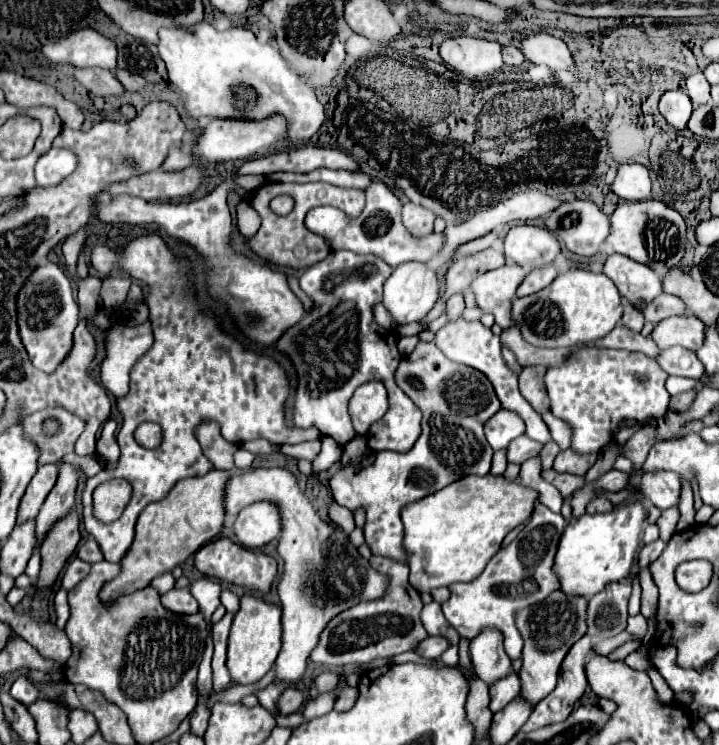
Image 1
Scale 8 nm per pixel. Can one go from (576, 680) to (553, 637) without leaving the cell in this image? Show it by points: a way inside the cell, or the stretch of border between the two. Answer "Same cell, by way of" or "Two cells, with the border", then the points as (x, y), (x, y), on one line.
Two cells, with the border (535, 705), (554, 691), (559, 680), (559, 671), (564, 658), (571, 651), (572, 646), (575, 643), (579, 643), (587, 633)

